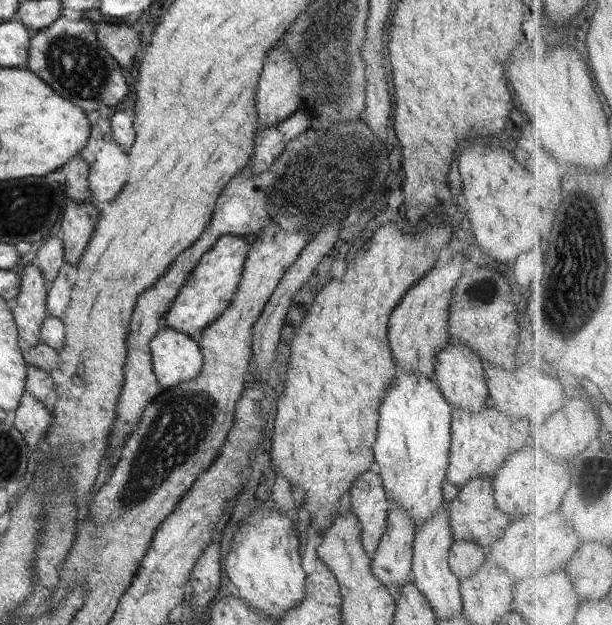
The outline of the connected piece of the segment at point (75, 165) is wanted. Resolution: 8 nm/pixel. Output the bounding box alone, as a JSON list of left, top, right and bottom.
[62,156,93,202]

